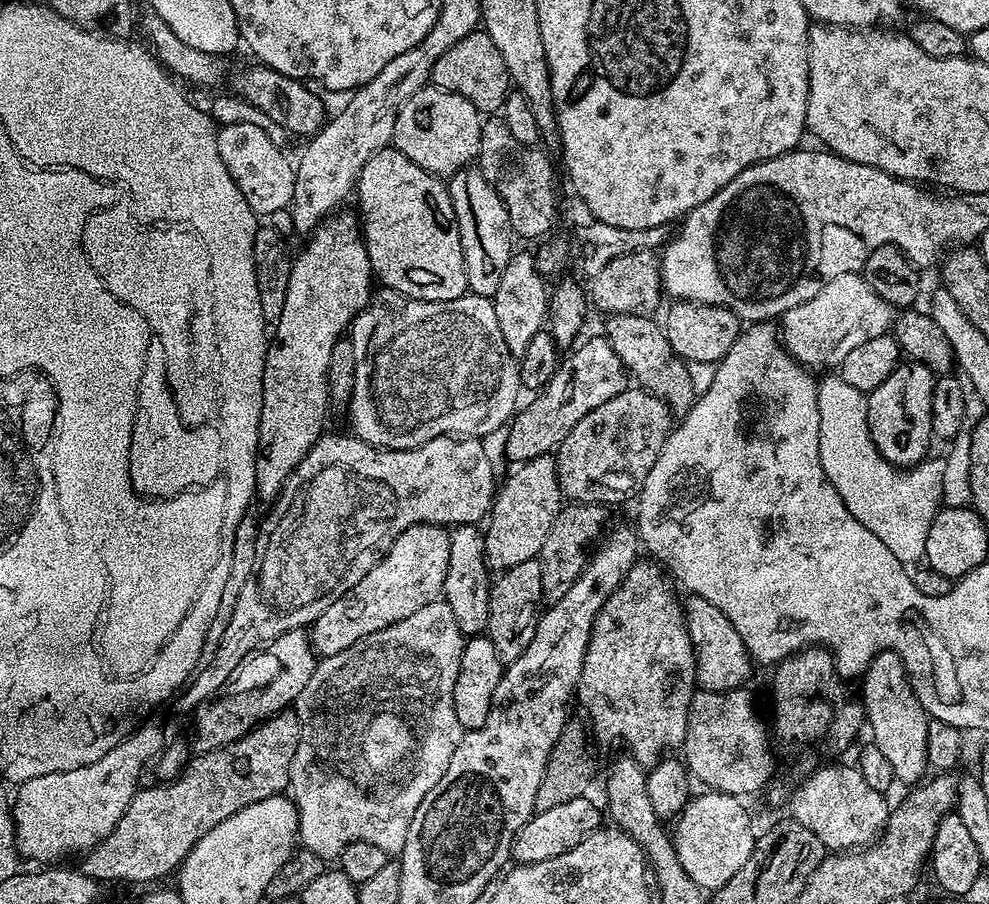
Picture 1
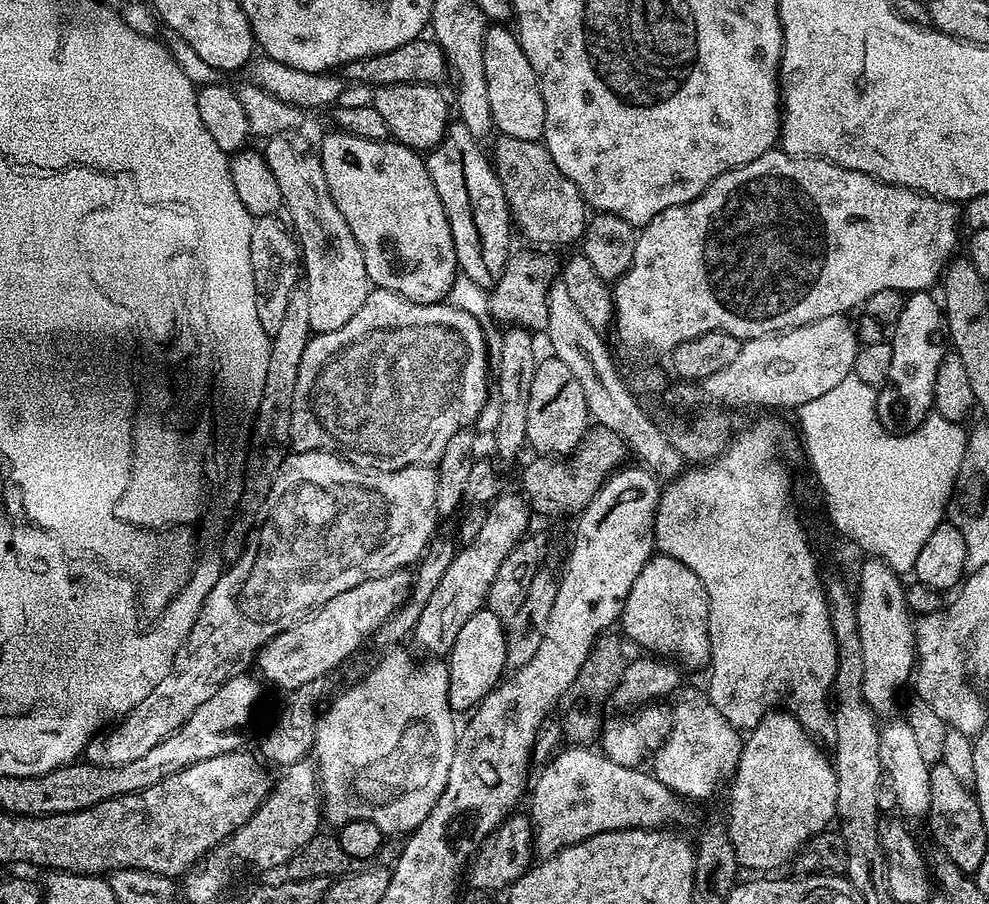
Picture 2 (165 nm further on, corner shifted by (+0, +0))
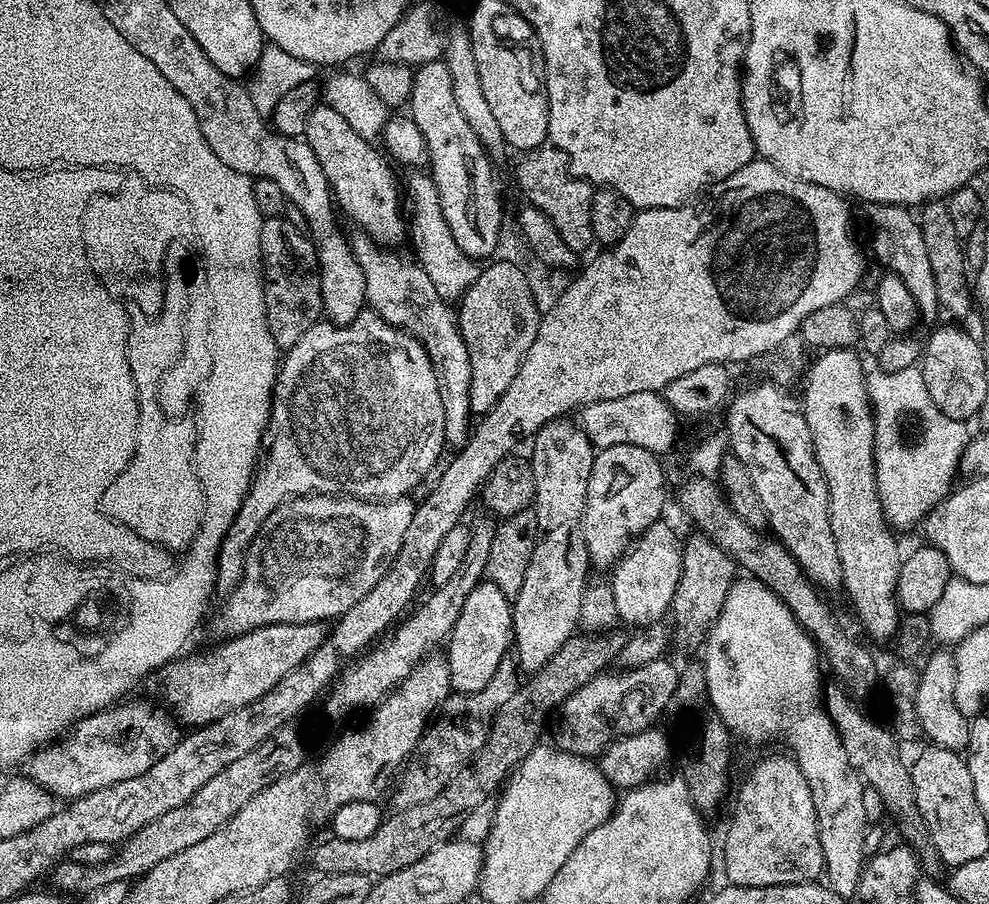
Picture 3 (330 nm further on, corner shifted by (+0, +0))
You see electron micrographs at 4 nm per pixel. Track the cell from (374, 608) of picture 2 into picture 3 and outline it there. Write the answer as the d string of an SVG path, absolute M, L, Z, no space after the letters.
M323 623L315 624L271 624L256 628L235 638L223 641L220 649L212 648L208 653L200 652L197 656L181 655L170 664L165 664L160 676L160 692L164 700L172 704L173 713L180 712L181 721L189 720L192 726L200 726L205 722L211 722L218 718L226 718L228 712L242 710L245 704L254 702L262 694L266 694L269 688L273 688L277 680L286 678L290 670L294 670L318 646L322 646L326 628Z

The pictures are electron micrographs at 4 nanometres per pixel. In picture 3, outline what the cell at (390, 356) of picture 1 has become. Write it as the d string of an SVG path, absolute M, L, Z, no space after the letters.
M365 310L358 318L354 318L349 324L334 324L331 322L317 322L293 348L287 349L285 358L279 365L276 374L276 386L272 389L272 411L270 413L270 436L272 434L272 453L268 456L268 464L261 463L255 469L252 477L252 484L249 486L245 500L238 510L233 524L224 535L224 541L220 543L220 553L218 554L217 576L215 591L227 594L236 588L236 583L242 578L244 573L244 556L248 552L248 547L252 544L252 539L258 534L258 530L270 518L270 514L280 504L285 503L298 496L311 496L313 494L343 494L354 496L361 500L375 500L383 502L386 500L396 500L400 496L408 496L411 488L416 488L420 484L420 479L431 470L436 464L436 459L440 456L440 451L446 448L444 440L443 426L440 422L434 422L428 416L424 416L424 408L433 407L434 387L431 360L415 337L408 332L401 330L392 324L388 324L382 317L372 310Z

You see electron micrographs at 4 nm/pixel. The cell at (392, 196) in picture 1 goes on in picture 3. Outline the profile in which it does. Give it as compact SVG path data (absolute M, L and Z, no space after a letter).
M317 106L306 118L302 139L310 146L310 150L314 150L318 166L322 166L322 174L326 174L328 187L332 190L339 211L343 215L345 212L360 227L358 229L363 235L381 246L396 246L394 244L403 236L405 239L406 216L402 211L402 188L396 185L393 165L379 151L376 153L369 141L350 130L350 122L346 122L342 114L327 106Z

